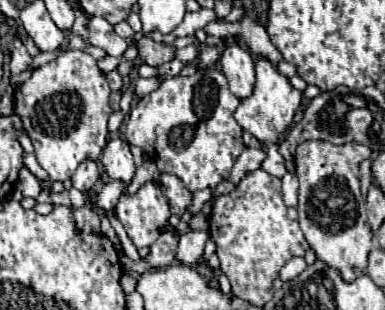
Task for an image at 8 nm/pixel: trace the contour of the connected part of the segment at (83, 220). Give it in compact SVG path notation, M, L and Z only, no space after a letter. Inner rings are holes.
M83 206L83 208L77 208L73 210L73 218L79 226L79 230L83 232L89 232L89 234L99 234L101 232L101 224L99 224L99 216L95 210Z

